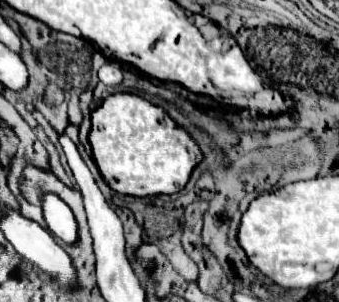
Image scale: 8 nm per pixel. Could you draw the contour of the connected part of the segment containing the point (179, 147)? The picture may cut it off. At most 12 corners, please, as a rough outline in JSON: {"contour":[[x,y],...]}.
{"contour":[[112,94],[88,142],[104,182],[180,192],[200,148],[162,108]]}

